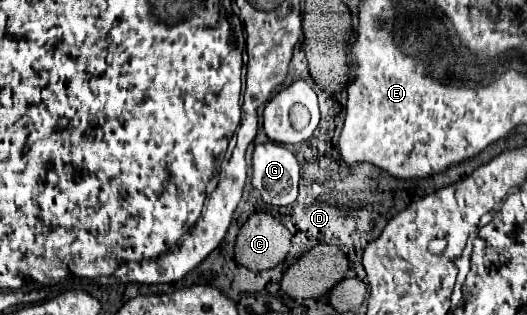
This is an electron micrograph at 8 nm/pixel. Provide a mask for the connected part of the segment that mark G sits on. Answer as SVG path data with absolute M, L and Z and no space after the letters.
M277 142L257 144L253 152L253 188L259 190L263 202L273 206L289 206L297 198L297 182L299 182L299 162L285 146Z

